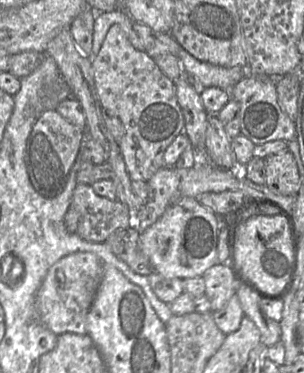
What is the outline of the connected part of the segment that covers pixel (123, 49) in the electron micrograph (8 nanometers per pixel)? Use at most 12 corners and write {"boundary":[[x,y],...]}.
{"boundary":[[123,30],[93,60],[102,109],[124,125],[132,180],[166,167],[184,129],[174,82]]}

